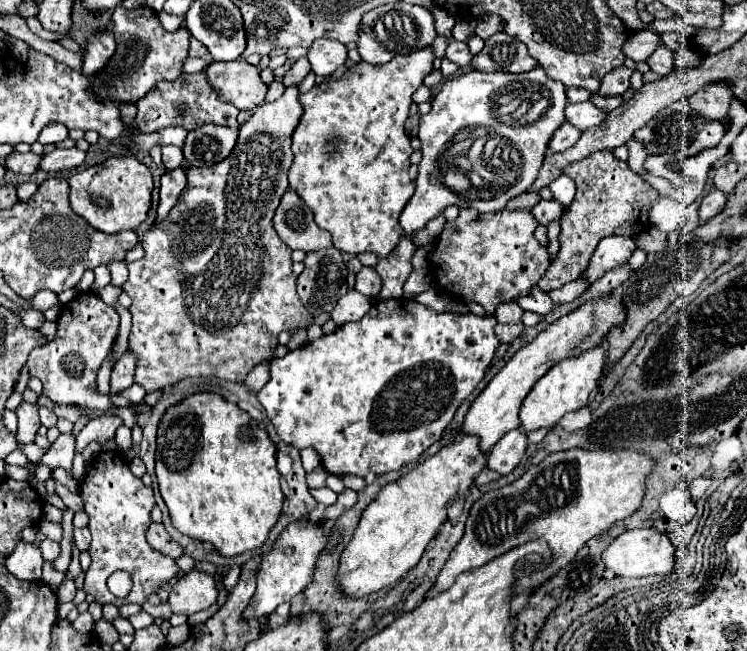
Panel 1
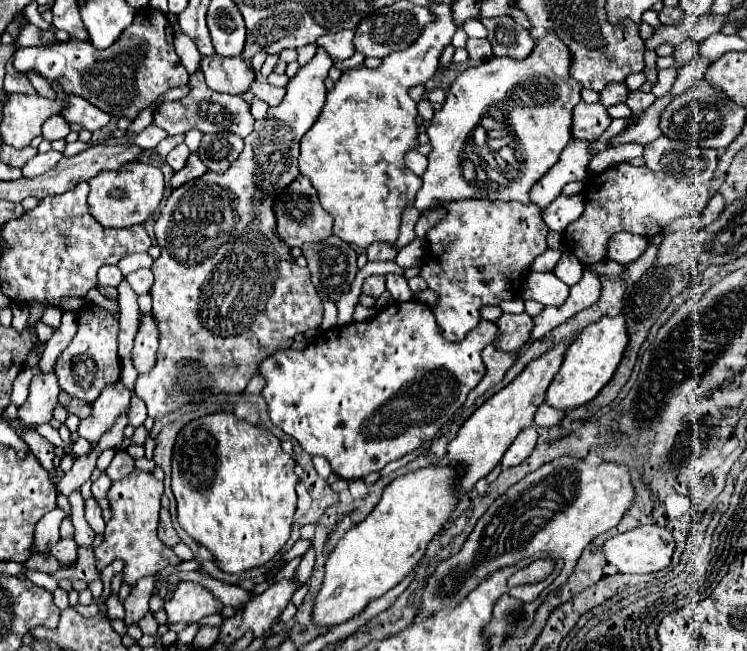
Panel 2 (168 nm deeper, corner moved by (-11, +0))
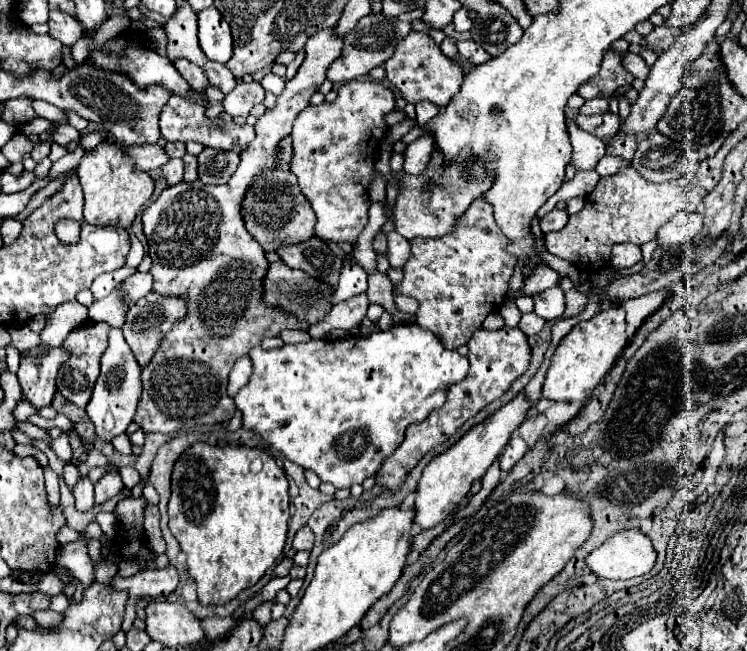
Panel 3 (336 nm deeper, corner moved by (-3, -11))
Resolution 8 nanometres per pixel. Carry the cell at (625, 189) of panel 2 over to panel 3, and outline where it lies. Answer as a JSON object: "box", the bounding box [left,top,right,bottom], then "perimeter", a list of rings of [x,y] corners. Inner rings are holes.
{"box":[546,166,706,274],"perimeter":[[[630,166],[620,170],[614,176],[600,178],[596,188],[586,196],[586,206],[570,216],[568,226],[560,232],[546,234],[548,252],[568,260],[584,274],[596,274],[608,266],[610,250],[618,242],[632,242],[632,244],[646,244],[656,238],[658,230],[678,212],[688,210],[694,212],[698,204],[704,200],[706,190],[698,184],[686,182],[684,178],[652,184],[646,182],[636,170]]]}

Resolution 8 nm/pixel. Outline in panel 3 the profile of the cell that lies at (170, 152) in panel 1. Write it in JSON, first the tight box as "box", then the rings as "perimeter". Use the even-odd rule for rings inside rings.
{"box":[162,158,184,186],"perimeter":[[[172,158],[172,160],[168,160],[168,162],[162,166],[162,172],[164,172],[164,178],[166,178],[168,186],[178,184],[178,182],[182,182],[184,164],[182,164],[182,160],[180,160],[180,158]]]}

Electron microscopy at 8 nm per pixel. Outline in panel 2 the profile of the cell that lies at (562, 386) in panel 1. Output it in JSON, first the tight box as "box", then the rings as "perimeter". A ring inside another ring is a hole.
{"box":[546,311,628,411],"perimeter":[[[622,311],[614,317],[604,315],[596,323],[586,325],[576,335],[574,343],[566,349],[560,371],[556,373],[554,381],[548,387],[546,401],[552,407],[562,409],[562,411],[576,409],[576,407],[588,403],[612,379],[612,375],[614,375],[614,371],[616,371],[616,367],[622,359],[622,353],[624,353],[626,345],[628,345],[628,331],[626,331],[626,321],[624,321]]]}

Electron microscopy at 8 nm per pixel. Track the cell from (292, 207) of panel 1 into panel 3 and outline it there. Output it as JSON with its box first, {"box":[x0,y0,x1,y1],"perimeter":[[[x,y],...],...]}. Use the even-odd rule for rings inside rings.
{"box":[244,168,316,252],"perimeter":[[[276,168],[276,172],[268,172],[268,176],[260,176],[260,180],[256,180],[252,192],[244,198],[244,220],[248,232],[252,232],[266,252],[276,252],[280,246],[300,244],[316,236],[316,214],[312,212],[306,196],[300,192],[296,176],[282,168]]]}

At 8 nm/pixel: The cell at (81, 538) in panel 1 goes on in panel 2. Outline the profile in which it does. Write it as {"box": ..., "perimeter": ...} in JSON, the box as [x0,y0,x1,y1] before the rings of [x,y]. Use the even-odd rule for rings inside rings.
{"box":[84,497,104,535],"perimeter":[[[90,497],[90,499],[86,499],[84,507],[86,507],[86,521],[96,531],[96,535],[104,533],[104,519],[102,519],[102,509],[100,509],[98,501],[94,497]]]}

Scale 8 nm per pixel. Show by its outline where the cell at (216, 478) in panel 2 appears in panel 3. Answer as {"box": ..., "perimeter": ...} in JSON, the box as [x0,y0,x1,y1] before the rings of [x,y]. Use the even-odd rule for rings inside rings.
{"box":[168,442,290,604],"perimeter":[[[196,442],[176,460],[172,470],[172,496],[168,502],[168,526],[188,558],[188,574],[198,584],[198,600],[202,604],[226,604],[262,578],[282,554],[290,518],[288,506],[288,478],[264,450]]]}

